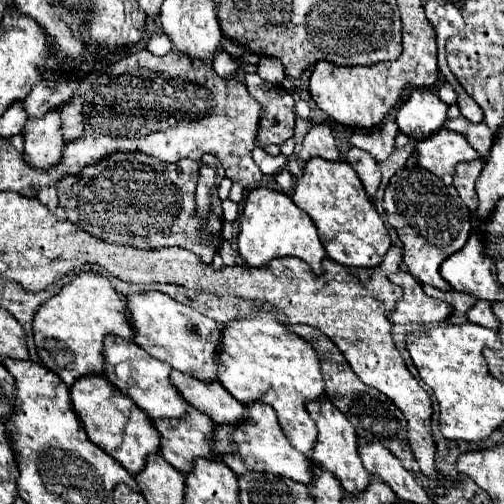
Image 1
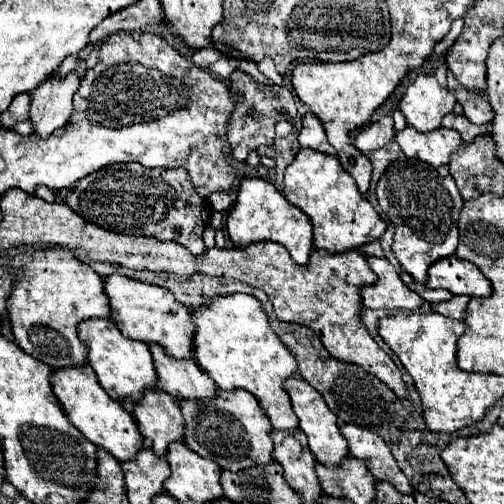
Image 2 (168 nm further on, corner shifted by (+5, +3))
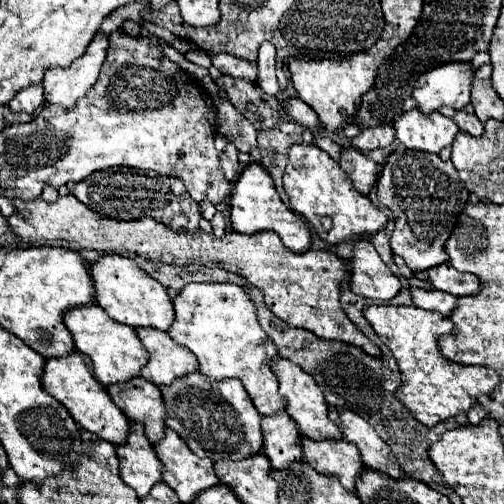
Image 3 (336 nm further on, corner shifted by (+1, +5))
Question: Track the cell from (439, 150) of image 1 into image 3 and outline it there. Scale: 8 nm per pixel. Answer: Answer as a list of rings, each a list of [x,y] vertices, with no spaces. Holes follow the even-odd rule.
[[[418,108],[404,112],[396,126],[396,138],[412,150],[422,150],[430,154],[440,154],[442,148],[452,146],[458,126],[452,118],[440,112],[424,116]]]

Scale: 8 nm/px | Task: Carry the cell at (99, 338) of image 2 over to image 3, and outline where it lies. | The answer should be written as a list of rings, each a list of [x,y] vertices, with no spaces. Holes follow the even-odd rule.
[[[98,304],[72,308],[66,314],[64,322],[74,336],[76,350],[90,356],[94,374],[104,386],[122,384],[124,380],[132,380],[134,376],[140,376],[140,370],[144,368],[144,364],[148,364],[148,352],[146,352],[146,348],[142,348],[142,342],[138,340],[136,330],[112,320],[104,312],[104,308],[100,308]]]

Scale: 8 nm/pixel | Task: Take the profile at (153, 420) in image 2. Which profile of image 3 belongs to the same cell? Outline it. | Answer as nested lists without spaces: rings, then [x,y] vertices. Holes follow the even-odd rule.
[[[136,376],[124,384],[114,384],[114,386],[108,386],[108,394],[114,400],[114,404],[130,420],[142,422],[146,438],[152,444],[158,444],[166,430],[164,424],[166,404],[162,400],[160,388],[156,384],[150,384],[142,376]]]

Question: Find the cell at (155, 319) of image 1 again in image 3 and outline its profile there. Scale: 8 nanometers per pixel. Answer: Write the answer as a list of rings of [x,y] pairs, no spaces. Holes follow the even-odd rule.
[[[116,254],[104,256],[90,266],[90,274],[94,278],[98,306],[102,306],[120,324],[132,328],[156,328],[162,332],[168,332],[170,324],[174,324],[174,304],[168,290],[138,268],[134,260]]]

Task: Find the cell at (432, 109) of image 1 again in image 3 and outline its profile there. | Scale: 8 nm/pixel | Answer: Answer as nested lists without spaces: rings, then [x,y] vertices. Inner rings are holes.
[[[444,64],[442,68],[432,68],[418,76],[412,98],[418,102],[418,110],[426,116],[442,106],[462,110],[470,102],[470,84],[470,64]]]

